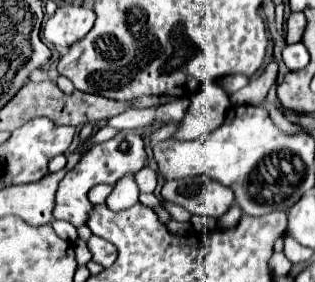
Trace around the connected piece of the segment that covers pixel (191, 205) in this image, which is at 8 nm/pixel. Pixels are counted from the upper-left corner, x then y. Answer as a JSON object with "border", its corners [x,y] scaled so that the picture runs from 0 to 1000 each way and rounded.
{"border":[[[651,621],[524,642],[511,691],[587,734],[606,762],[657,770],[702,770],[746,720],[746,691],[727,663]]]}

